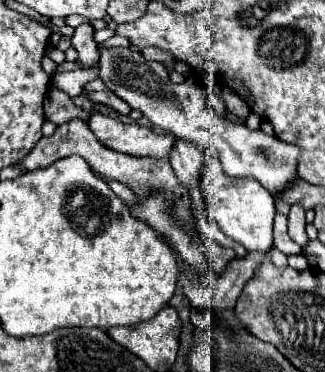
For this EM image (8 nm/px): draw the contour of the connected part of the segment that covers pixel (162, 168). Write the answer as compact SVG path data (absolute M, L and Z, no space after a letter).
M72 120L72 122L66 122L66 124L60 124L56 126L54 134L52 136L46 136L46 138L40 138L38 146L32 148L32 152L22 160L22 166L28 170L38 170L38 168L46 168L50 164L54 164L56 160L60 158L66 158L66 156L82 156L94 170L98 170L100 174L108 176L108 178L114 178L114 180L120 180L120 182L126 182L130 186L130 190L134 190L138 196L146 196L148 192L152 190L170 190L170 192L176 192L178 196L178 202L174 206L174 216L178 218L178 222L190 230L192 234L192 228L190 228L190 196L186 188L182 188L182 184L178 182L172 166L168 160L156 160L156 158L136 158L136 156L128 156L122 152L112 152L108 150L106 146L102 146L98 142L98 138L92 134L92 130L88 128L86 122L82 120Z

